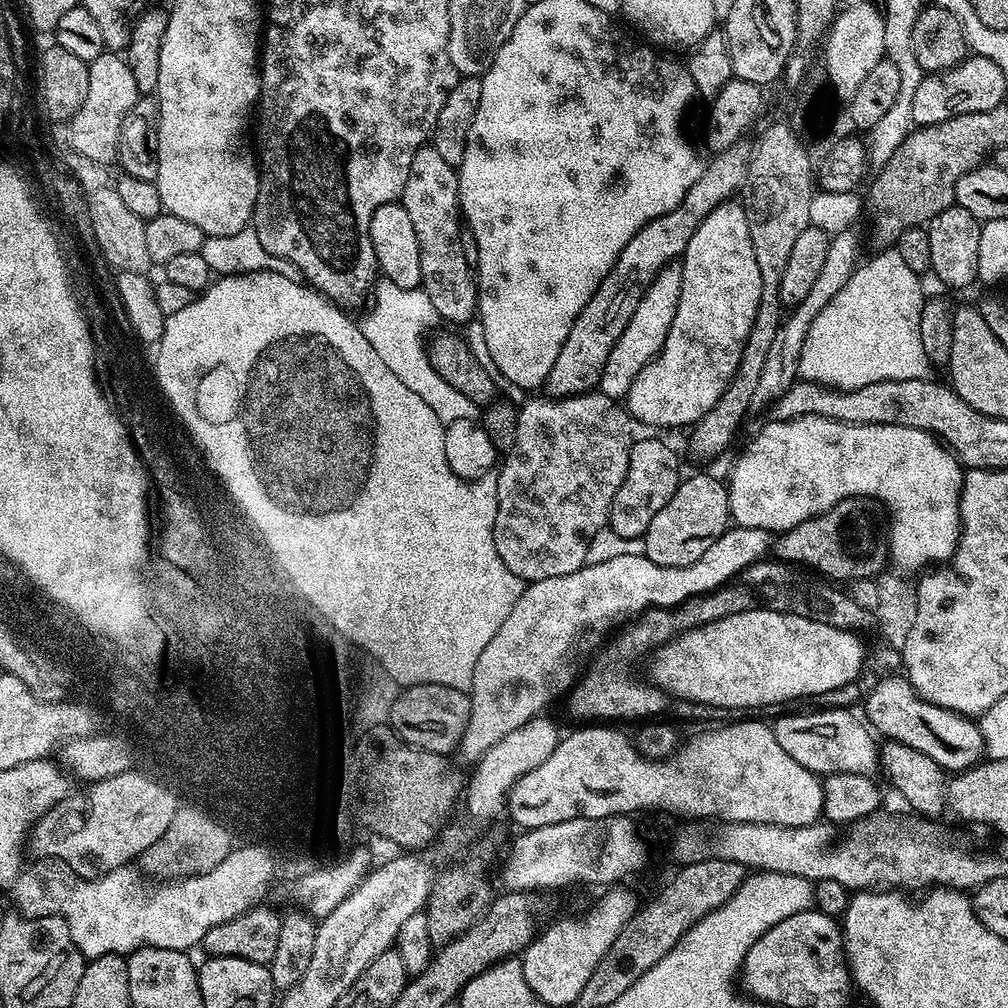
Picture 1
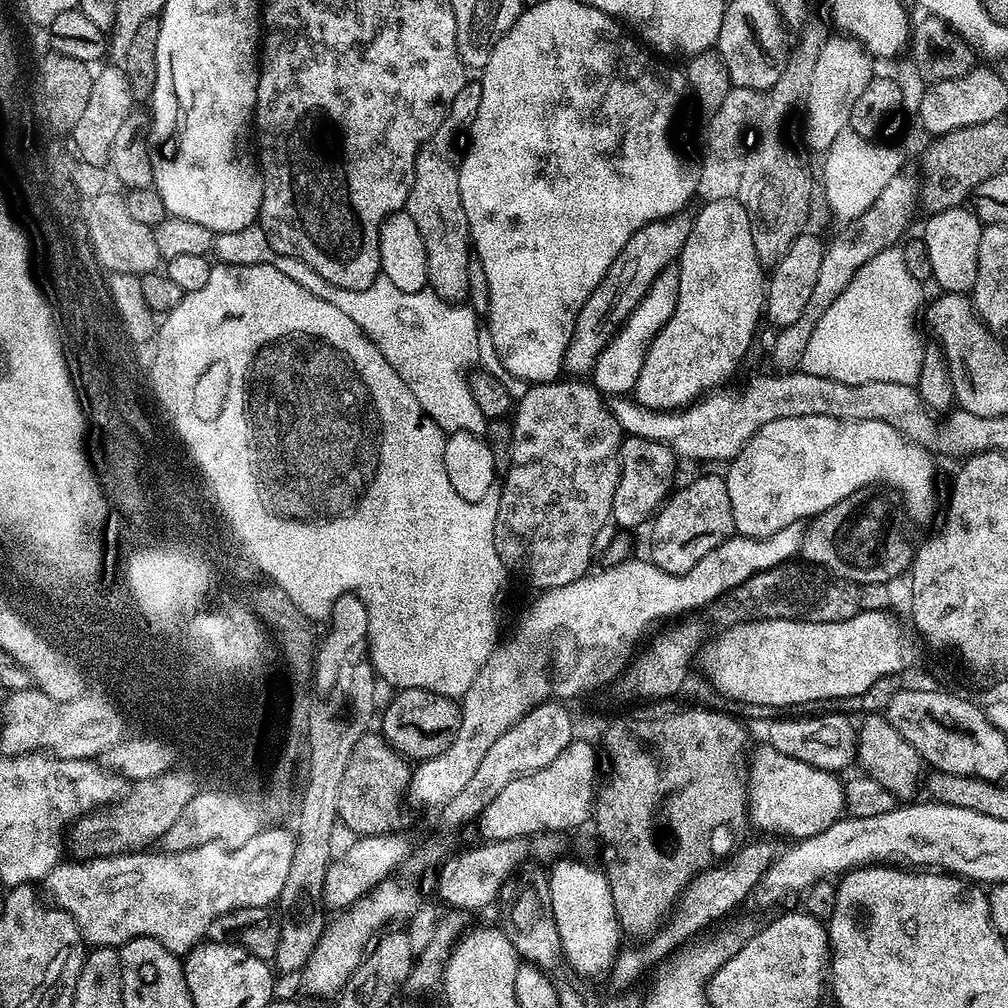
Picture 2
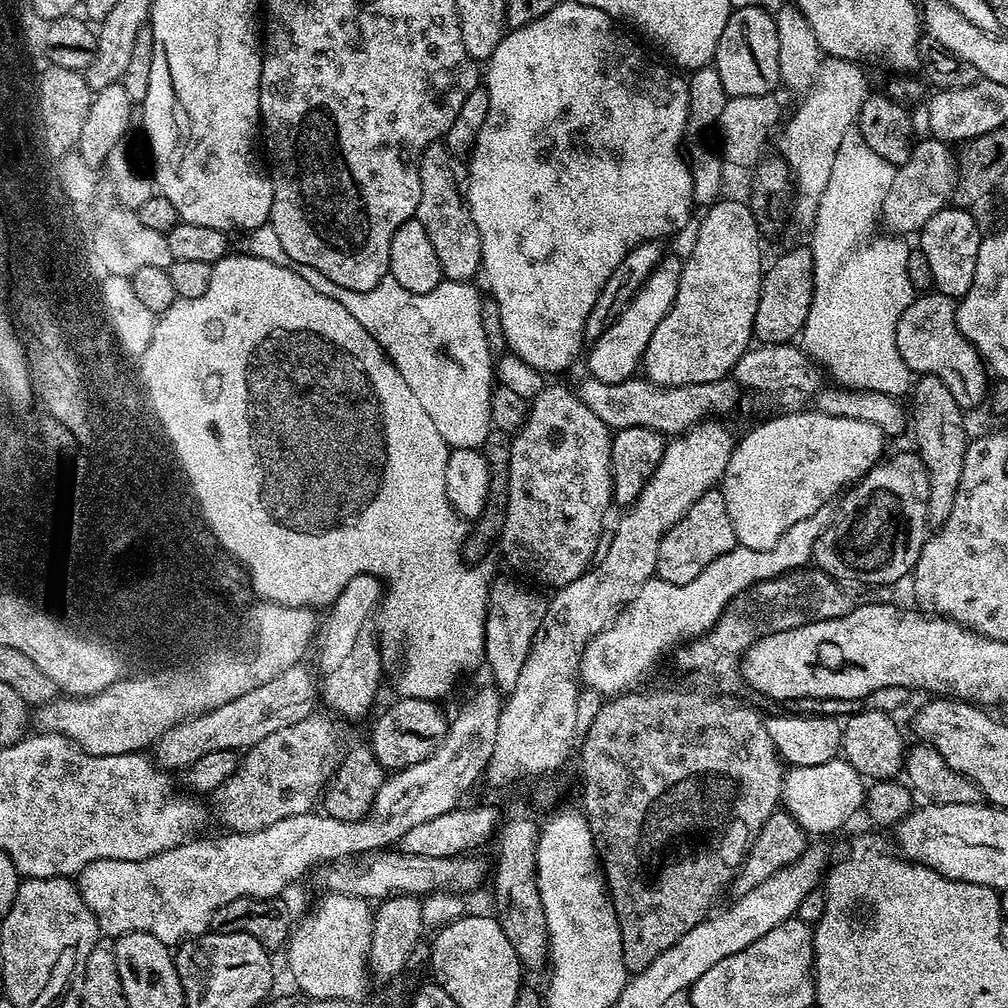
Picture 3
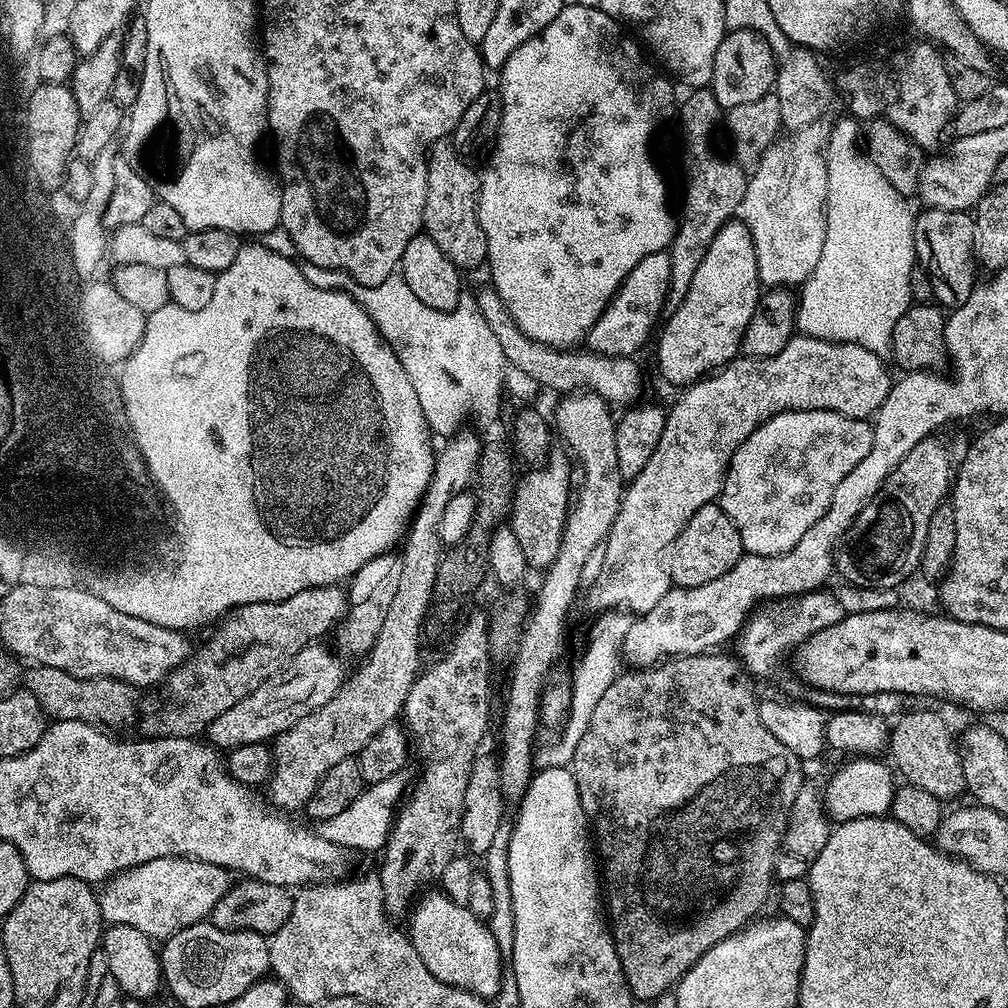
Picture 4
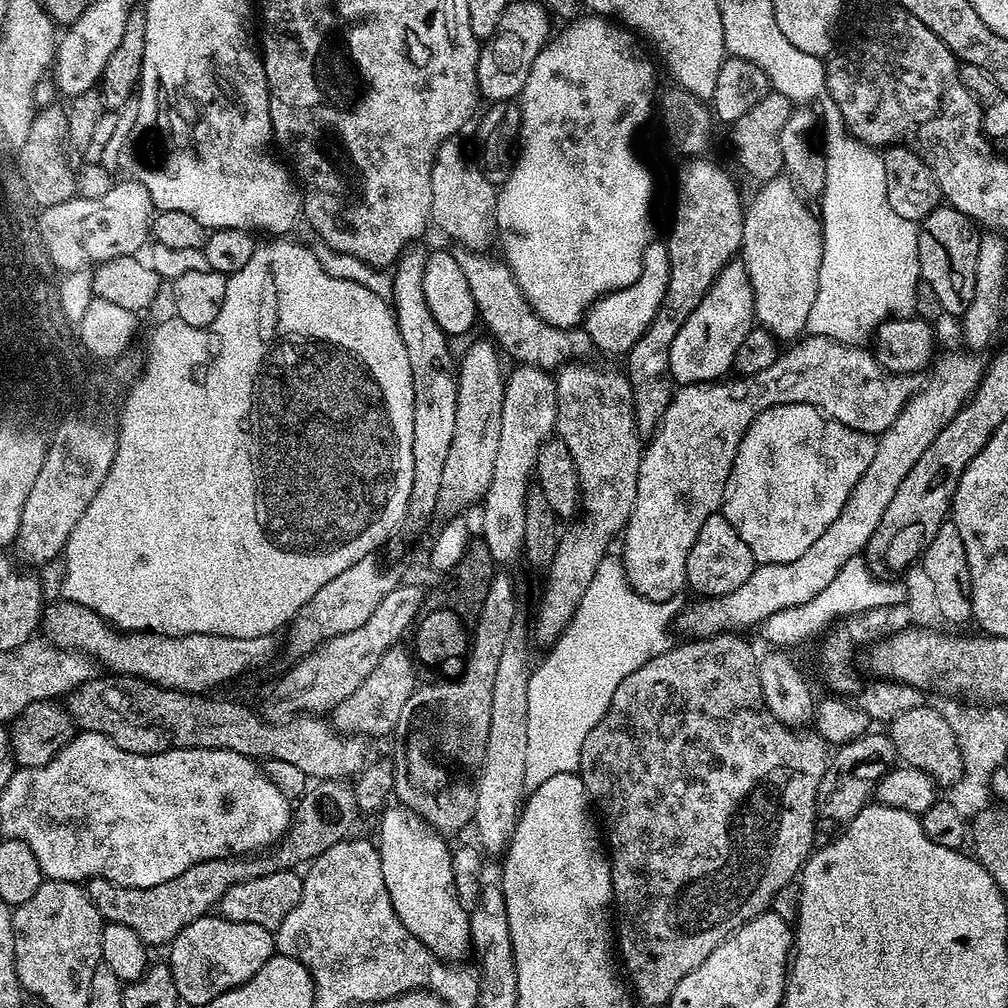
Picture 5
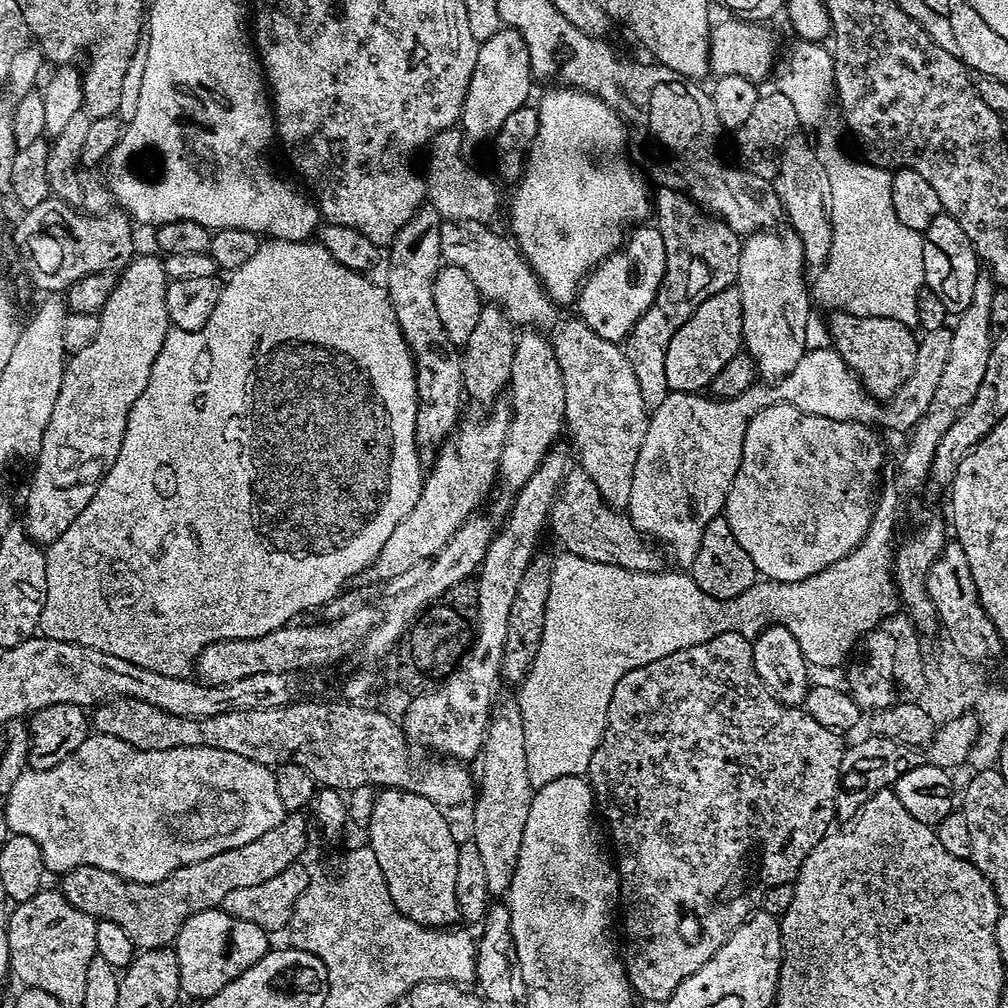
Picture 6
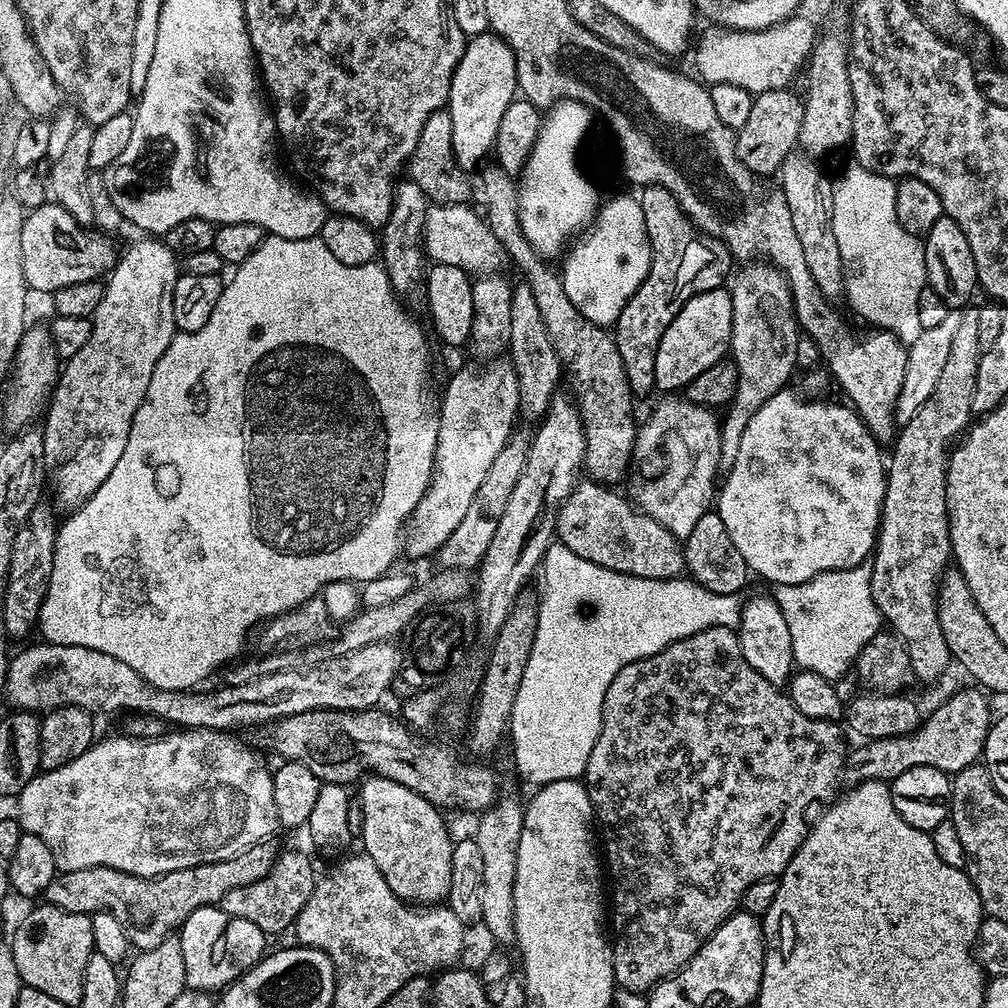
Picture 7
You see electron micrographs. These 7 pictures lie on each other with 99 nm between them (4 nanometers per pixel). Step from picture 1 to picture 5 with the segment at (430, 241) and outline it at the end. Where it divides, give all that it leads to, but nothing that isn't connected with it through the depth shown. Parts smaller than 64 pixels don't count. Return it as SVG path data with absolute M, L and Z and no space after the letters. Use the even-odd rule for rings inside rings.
M447 147L437 148L434 159L430 164L430 208L428 215L431 223L436 224L440 232L445 232L456 244L461 244L464 250L484 250L488 243L493 243L496 232L496 197L497 189L476 168L471 168L456 152L447 152Z

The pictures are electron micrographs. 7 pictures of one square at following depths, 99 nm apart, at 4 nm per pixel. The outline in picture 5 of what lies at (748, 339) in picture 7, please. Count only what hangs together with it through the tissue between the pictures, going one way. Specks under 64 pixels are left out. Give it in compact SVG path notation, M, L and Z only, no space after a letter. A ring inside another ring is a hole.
M769 180L761 188L764 189L744 208L739 255L744 256L742 265L752 291L755 323L777 341L792 342L808 325L824 249L822 228L812 221L803 202L796 200L798 192L792 180Z

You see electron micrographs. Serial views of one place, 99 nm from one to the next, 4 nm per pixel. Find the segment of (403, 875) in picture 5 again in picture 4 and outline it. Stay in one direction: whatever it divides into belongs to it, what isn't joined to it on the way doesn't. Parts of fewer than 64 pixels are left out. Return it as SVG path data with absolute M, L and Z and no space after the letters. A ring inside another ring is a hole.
M439 890L426 892L428 891L425 891L415 901L414 907L407 917L409 920L406 932L414 950L418 950L418 958L422 958L422 962L426 962L426 970L430 970L430 974L434 974L434 978L438 978L438 982L446 982L450 986L461 988L475 996L495 998L502 982L503 959L499 956L498 943L495 942L494 934L491 933L487 923L476 917L465 905L454 902L446 893Z

